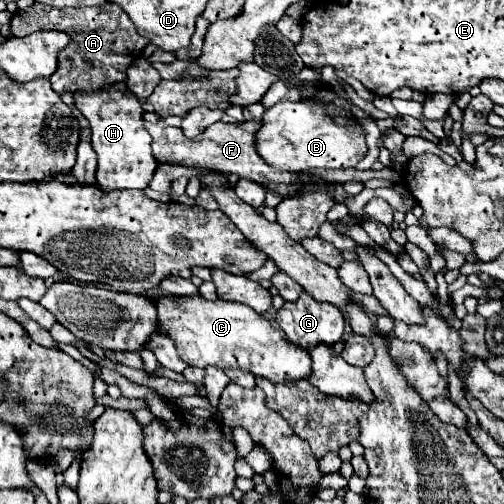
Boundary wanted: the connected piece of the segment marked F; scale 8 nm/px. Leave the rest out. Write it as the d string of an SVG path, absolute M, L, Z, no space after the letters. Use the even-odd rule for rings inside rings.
M159 119L157 123L145 121L145 129L153 137L153 155L159 163L185 165L185 167L207 167L207 169L217 169L223 173L235 173L239 177L263 183L269 189L277 189L283 197L287 197L287 195L299 191L301 183L307 183L307 181L301 181L299 173L277 171L277 169L269 167L267 163L263 163L263 159L257 155L255 145L253 145L253 139L255 139L253 135L259 129L259 125L261 125L261 121L255 121L255 119L245 121L245 123L233 123L233 125L217 121L211 127L207 127L207 131L189 139L183 135L183 129L171 127L163 119ZM291 185L293 185L293 189L291 189Z

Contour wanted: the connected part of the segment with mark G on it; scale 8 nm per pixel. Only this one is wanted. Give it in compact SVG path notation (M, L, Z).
M305 291L301 297L293 303L283 303L283 307L277 311L277 323L285 331L287 339L291 343L297 343L301 347L317 347L317 345L333 345L341 339L345 329L345 317L337 307L331 307L331 303L319 303Z

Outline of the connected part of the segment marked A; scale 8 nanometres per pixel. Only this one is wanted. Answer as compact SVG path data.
M33 3L29 9L17 11L11 19L11 33L15 37L51 29L65 31L73 39L73 43L61 51L59 69L55 71L55 75L51 75L51 85L57 93L101 89L111 83L125 81L127 67L133 65L141 57L143 49L149 45L149 39L141 37L135 31L127 13L113 3L83 9L53 9L43 3Z

